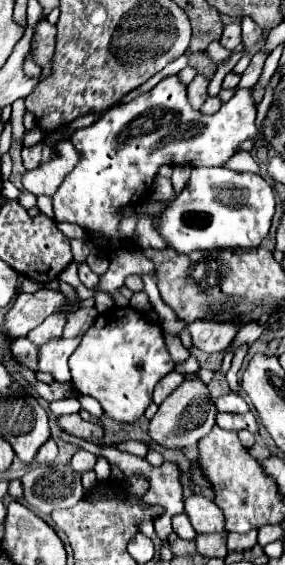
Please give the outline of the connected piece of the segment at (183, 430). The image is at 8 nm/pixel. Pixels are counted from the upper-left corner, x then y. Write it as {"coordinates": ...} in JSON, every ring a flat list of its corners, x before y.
{"coordinates":[[199,372,189,374,159,406,159,412,151,418,149,424,149,434,151,440,167,446,167,448,185,448,191,444,197,444,215,424,215,404,209,398,209,388,207,384,199,378]]}

